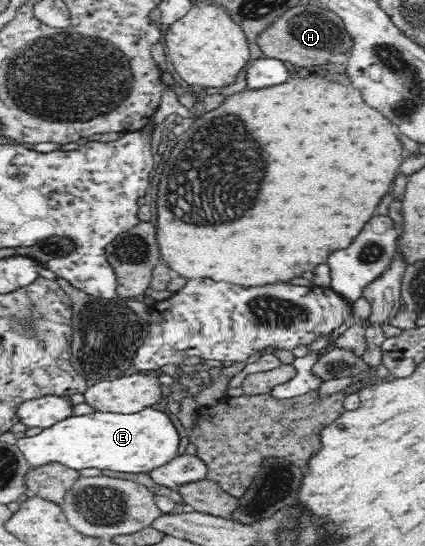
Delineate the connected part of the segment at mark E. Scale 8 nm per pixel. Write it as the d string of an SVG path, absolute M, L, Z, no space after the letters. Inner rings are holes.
M152 407L133 414L95 411L82 416L69 416L34 436L25 435L17 440L17 446L34 468L59 463L76 471L99 468L102 471L139 474L150 473L177 456L179 433L168 413Z

